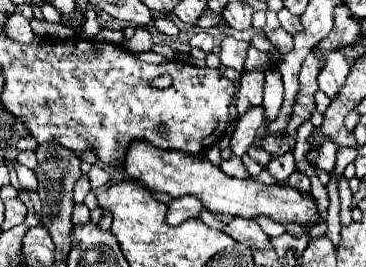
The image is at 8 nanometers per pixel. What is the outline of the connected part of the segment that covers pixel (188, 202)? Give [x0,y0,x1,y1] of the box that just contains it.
[166,196,204,226]

